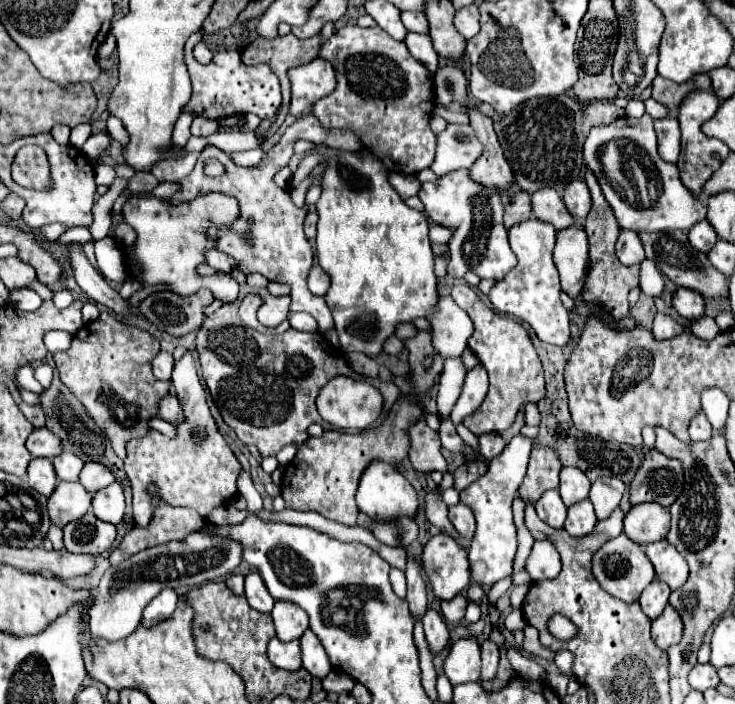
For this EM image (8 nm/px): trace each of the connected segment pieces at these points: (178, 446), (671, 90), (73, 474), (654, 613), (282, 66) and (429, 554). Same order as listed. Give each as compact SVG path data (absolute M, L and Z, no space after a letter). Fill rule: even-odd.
M185 353L175 363L171 381L175 385L177 399L183 407L183 421L173 423L177 435L169 439L167 435L151 429L143 439L131 439L127 443L125 473L133 487L133 523L137 527L147 527L147 523L151 523L153 497L173 507L191 507L203 519L207 519L215 507L227 505L229 499L239 493L237 477L243 467L225 443L223 435L217 431L191 353ZM151 483L157 487L153 497L149 493Z
M657 75L653 81L653 99L669 107L669 111L675 111L683 101L683 97L693 89L695 89L693 79L689 79L687 83L671 83L669 79Z
M63 451L61 455L57 455L51 461L53 461L53 467L55 467L57 479L61 479L61 481L77 481L79 479L79 473L83 469L83 461L77 455Z
M655 579L651 581L651 585L641 593L639 597L639 605L643 609L643 613L649 617L649 619L655 619L661 615L661 611L665 609L667 605L667 599L669 599L669 593L671 589L667 587L667 583Z
M285 35L285 37L275 37L273 41L265 39L253 39L241 53L243 63L255 65L255 63L267 63L271 71L281 81L281 91L283 91L283 107L289 105L289 77L287 69L299 65L299 63L309 63L319 55L321 47L321 37L311 37L307 41L297 39L295 35Z
M445 533L427 541L421 555L423 569L439 599L453 599L469 585L467 549Z

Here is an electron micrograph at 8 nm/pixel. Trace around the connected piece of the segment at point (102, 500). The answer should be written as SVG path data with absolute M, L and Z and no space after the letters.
M111 483L93 495L93 513L107 523L121 523L125 513L125 497L119 483Z

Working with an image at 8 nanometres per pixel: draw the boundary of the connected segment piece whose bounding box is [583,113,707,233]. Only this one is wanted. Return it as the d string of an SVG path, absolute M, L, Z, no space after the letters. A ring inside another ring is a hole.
M645 113L641 119L619 117L615 123L593 127L583 145L583 155L587 169L591 169L599 179L603 195L623 229L633 229L637 233L675 231L689 229L693 223L705 219L705 203L695 199L683 187L677 165L667 163L659 157L651 115ZM613 139L617 139L619 145L619 165L609 165L603 161L603 149Z

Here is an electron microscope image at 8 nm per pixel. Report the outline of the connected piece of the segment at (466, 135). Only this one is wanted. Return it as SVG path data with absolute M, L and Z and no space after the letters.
M447 125L447 129L441 135L437 135L437 157L431 169L439 177L457 169L471 169L481 153L483 153L483 145L479 143L475 131L469 125Z

